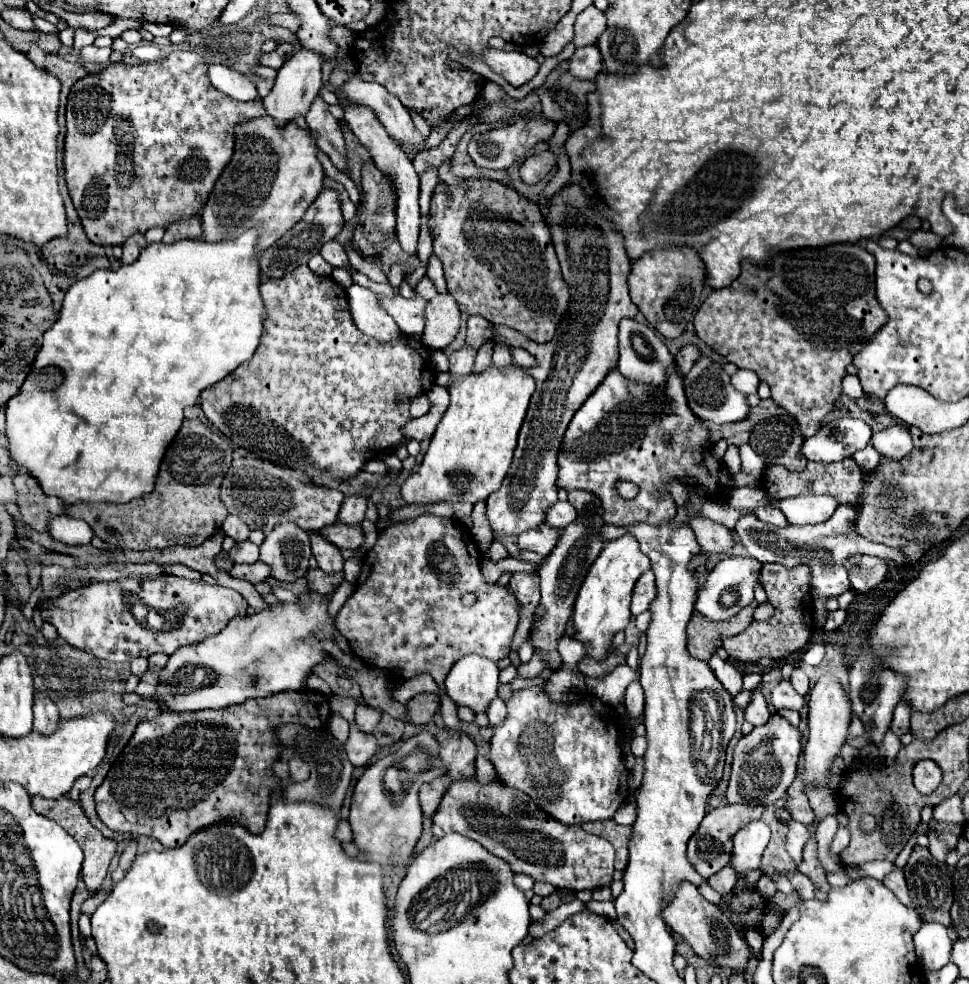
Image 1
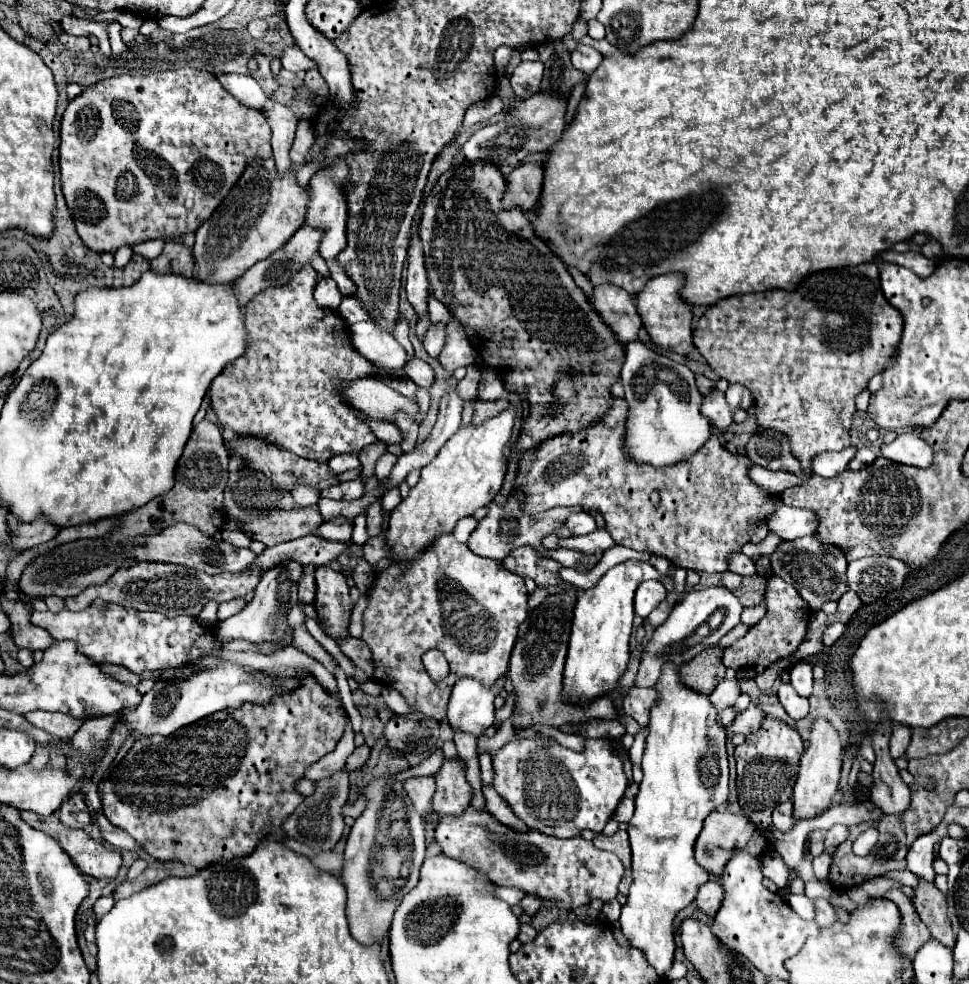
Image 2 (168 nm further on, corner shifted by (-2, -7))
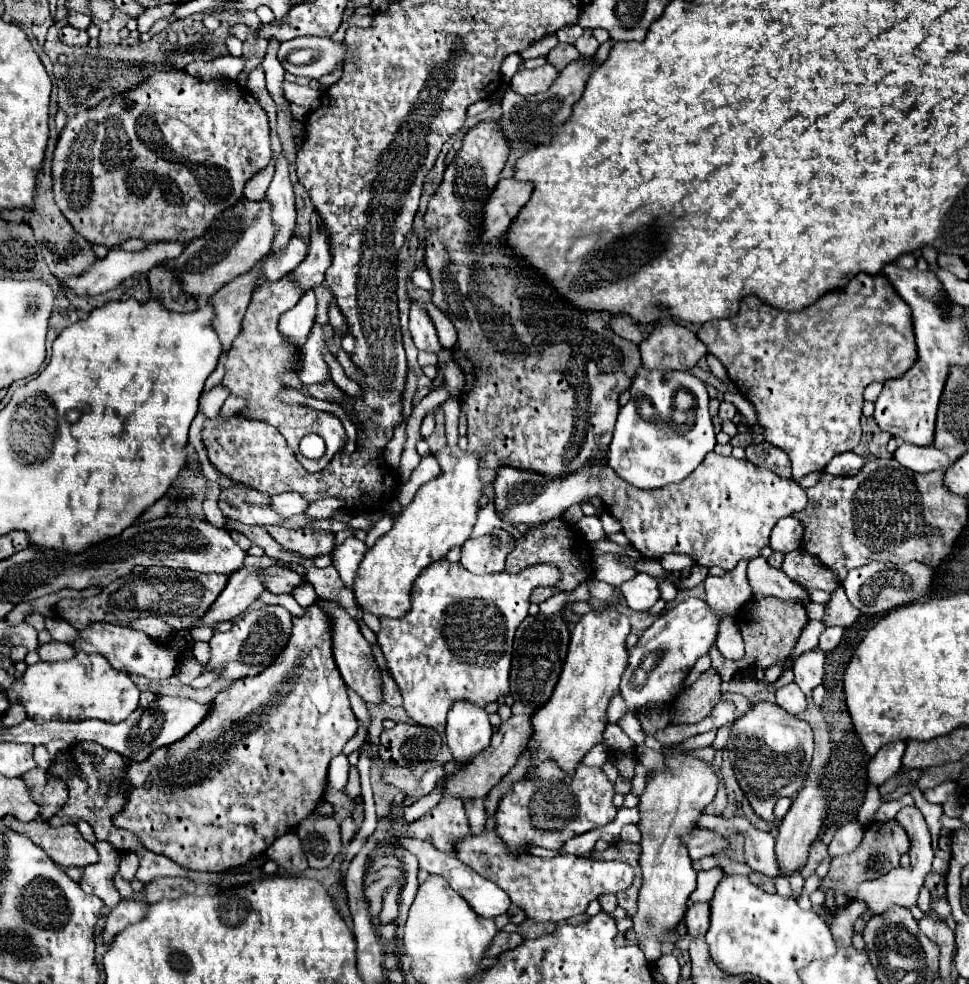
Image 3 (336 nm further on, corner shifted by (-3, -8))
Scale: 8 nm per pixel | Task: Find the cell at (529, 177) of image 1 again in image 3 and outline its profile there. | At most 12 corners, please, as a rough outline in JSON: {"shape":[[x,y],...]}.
{"shape":[[499,180],[483,210],[483,240],[507,232],[533,184]]}

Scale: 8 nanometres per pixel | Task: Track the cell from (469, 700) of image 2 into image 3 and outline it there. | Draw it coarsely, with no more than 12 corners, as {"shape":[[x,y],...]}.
{"shape":[[459,700],[447,716],[457,764],[491,744],[489,714]]}

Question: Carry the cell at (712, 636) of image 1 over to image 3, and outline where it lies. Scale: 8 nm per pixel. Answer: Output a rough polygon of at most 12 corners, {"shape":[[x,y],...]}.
{"shape":[[709,668],[675,702],[673,724],[697,724],[721,696]]}

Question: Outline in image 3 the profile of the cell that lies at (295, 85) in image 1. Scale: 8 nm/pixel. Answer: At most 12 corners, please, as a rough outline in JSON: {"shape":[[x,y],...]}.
{"shape":[[285,156],[267,190],[277,226],[271,250],[287,246],[295,230],[295,200]]}

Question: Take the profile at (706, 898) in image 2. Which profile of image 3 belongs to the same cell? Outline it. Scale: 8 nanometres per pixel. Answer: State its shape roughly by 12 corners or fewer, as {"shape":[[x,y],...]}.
{"shape":[[693,904],[685,912],[689,936],[705,936],[709,906]]}

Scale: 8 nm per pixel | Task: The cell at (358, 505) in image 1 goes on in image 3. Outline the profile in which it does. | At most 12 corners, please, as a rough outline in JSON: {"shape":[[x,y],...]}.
{"shape":[[265,526],[285,550],[313,560],[333,552],[329,530]]}

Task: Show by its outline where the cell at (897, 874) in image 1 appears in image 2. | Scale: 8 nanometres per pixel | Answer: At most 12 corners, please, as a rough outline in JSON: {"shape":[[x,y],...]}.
{"shape":[[890,889],[886,899],[898,903],[902,933],[898,945],[910,959],[930,939],[910,897]]}

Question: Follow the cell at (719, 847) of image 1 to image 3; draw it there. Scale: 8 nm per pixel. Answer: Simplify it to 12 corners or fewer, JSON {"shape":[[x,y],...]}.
{"shape":[[695,828],[683,836],[691,860],[725,852],[725,838]]}

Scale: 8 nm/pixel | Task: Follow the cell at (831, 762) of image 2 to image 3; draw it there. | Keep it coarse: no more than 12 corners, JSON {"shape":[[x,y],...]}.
{"shape":[[813,780],[801,788],[777,828],[775,858],[783,876],[807,864],[827,816]]}

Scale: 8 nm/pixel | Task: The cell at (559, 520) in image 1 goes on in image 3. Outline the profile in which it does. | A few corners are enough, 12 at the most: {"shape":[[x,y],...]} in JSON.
{"shape":[[583,516],[577,528],[589,542],[605,538],[599,516]]}

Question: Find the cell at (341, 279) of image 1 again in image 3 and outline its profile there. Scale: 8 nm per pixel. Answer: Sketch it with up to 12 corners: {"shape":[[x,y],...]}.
{"shape":[[309,290],[299,304],[279,318],[279,332],[297,348],[315,324],[315,294]]}

